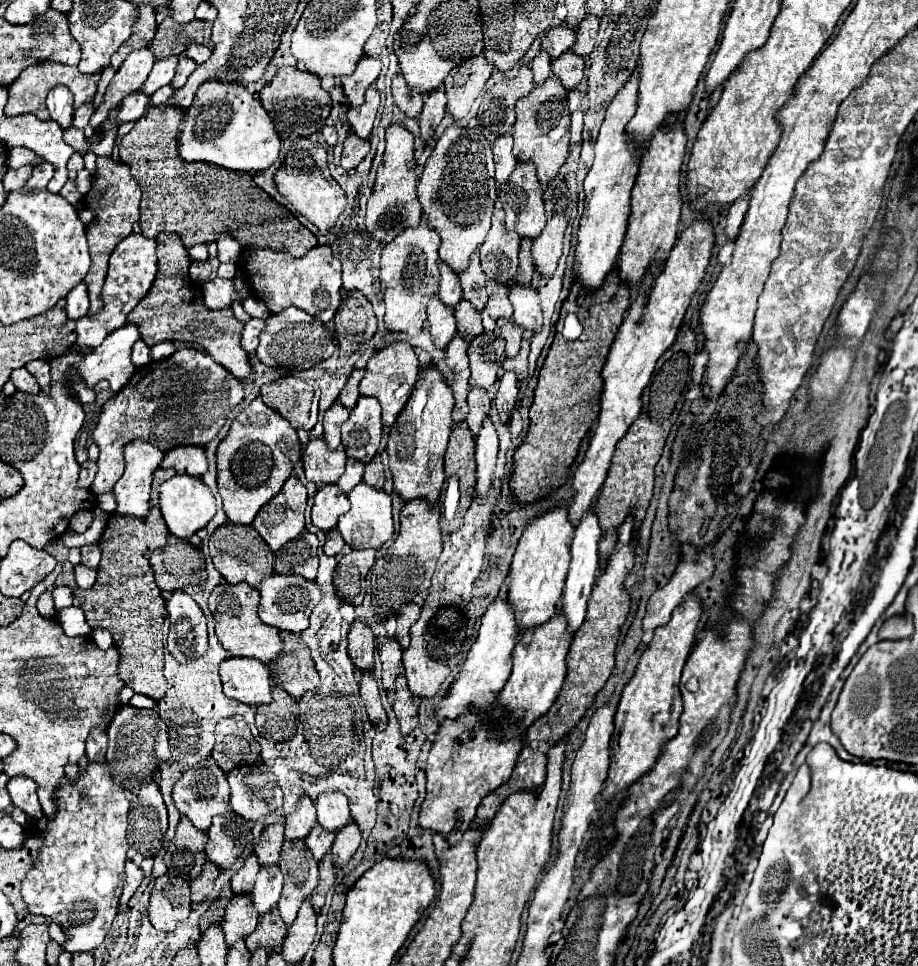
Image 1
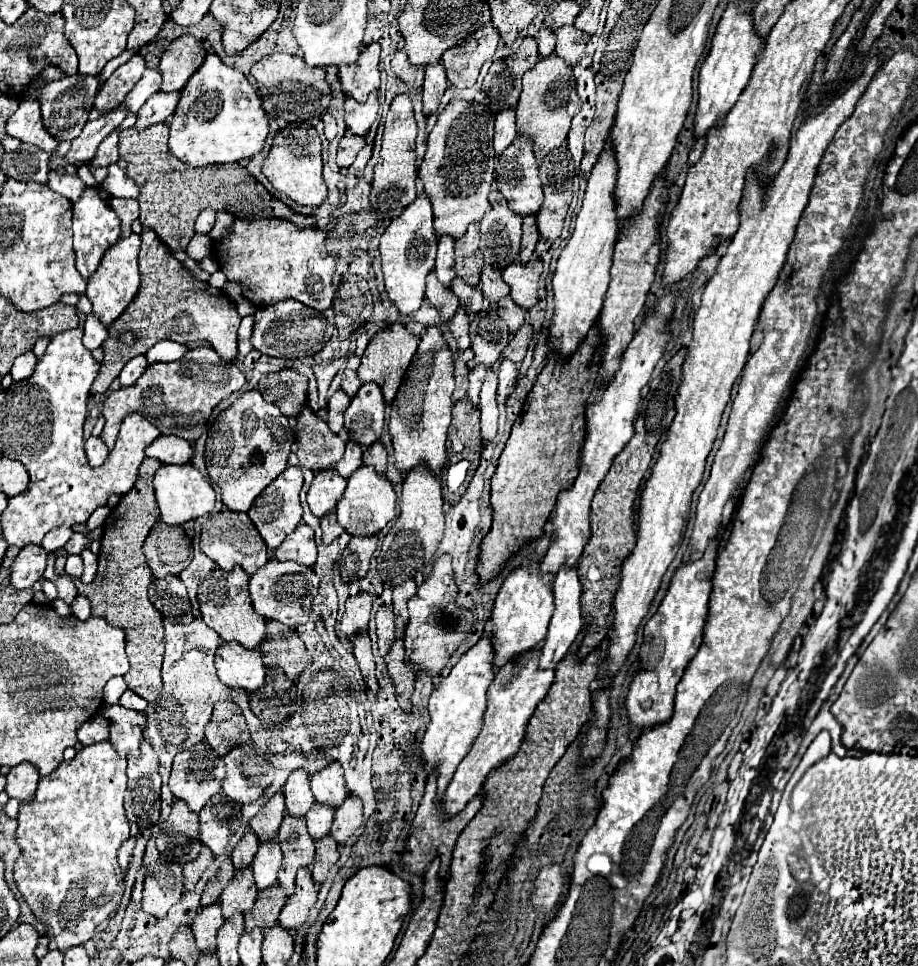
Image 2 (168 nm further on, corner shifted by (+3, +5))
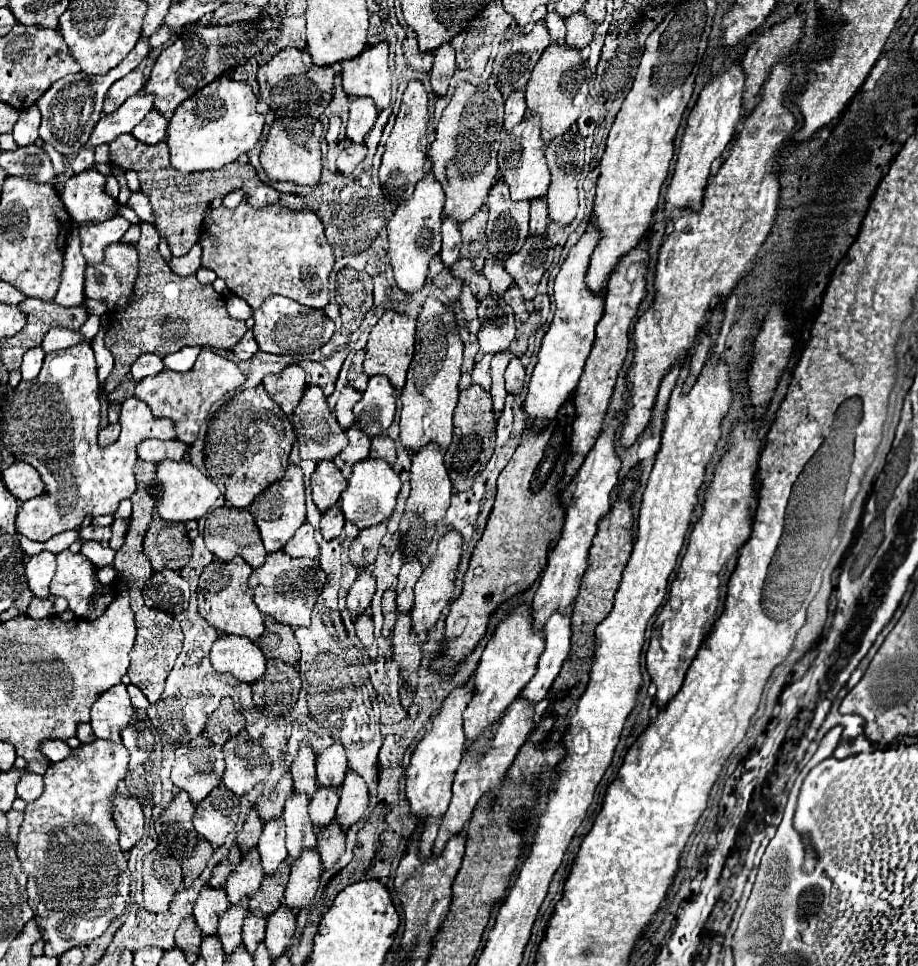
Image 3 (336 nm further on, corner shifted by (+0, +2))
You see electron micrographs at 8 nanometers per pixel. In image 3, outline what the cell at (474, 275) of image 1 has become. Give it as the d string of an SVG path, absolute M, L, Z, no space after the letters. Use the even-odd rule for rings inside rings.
M487 207L477 211L469 223L461 225L461 235L463 235L463 247L461 247L461 257L467 257L473 261L473 267L477 271L483 269L483 261L487 255L485 247L485 223L487 223Z

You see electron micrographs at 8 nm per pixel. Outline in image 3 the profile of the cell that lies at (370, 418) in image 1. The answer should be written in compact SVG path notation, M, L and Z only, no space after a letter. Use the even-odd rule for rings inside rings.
M375 375L369 379L369 387L365 389L361 401L353 409L355 427L359 427L369 437L383 435L393 423L395 415L395 391L389 379L383 375Z

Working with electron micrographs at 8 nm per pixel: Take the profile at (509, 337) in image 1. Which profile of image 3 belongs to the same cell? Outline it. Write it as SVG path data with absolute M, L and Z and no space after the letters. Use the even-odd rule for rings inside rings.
M513 285L513 287L509 287L509 291L503 295L503 299L505 299L505 303L513 309L515 319L517 319L519 323L525 323L527 317L529 317L529 311L527 311L525 301L521 299L521 291L517 291L517 287Z

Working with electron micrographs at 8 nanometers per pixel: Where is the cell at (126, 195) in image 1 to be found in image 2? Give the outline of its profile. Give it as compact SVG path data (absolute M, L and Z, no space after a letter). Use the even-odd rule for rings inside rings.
M110 198L110 208L120 216L122 220L122 238L128 238L132 234L132 222L138 218L138 202L136 200L120 200Z

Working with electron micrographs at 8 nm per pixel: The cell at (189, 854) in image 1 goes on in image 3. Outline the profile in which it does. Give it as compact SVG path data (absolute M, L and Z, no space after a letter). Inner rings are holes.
M185 791L177 793L171 801L169 809L155 821L155 829L159 835L159 851L173 855L175 859L191 857L199 837L193 829L195 805L185 795Z

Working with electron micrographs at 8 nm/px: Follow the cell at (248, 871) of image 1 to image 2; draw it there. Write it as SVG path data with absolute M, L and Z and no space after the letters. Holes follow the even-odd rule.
M248 826L242 840L236 844L234 852L232 852L232 862L234 862L234 868L244 868L248 864L252 864L252 858L258 850L258 838L254 836L254 830Z

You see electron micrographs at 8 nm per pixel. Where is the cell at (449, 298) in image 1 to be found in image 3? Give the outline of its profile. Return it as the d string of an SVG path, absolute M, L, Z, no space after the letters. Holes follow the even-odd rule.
M445 219L441 227L441 235L443 235L443 247L439 257L445 267L451 267L459 259L459 249L461 249L459 223L453 223L453 219Z

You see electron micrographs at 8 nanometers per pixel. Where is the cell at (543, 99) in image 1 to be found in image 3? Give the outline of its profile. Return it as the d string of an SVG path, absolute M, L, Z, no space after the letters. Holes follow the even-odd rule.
M551 43L541 55L527 83L525 99L527 111L541 119L541 139L545 143L551 143L553 139L565 135L569 127L579 119L579 115L593 105L593 99L587 89L589 77L591 71L581 59L579 51L573 47L565 47L565 43Z

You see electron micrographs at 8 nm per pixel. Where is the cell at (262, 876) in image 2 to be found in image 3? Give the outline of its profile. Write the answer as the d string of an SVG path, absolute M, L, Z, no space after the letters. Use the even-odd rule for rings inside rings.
M281 819L275 823L265 823L263 833L257 843L257 851L261 855L261 865L265 875L273 875L277 867L285 861L287 851L285 851L285 825Z

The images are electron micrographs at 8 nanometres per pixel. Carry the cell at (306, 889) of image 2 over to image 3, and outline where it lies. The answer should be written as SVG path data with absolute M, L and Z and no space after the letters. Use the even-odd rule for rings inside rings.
M305 851L305 855L301 855L301 859L297 859L297 863L293 863L291 867L283 905L291 911L301 911L305 907L311 907L319 887L321 873L323 869L317 851Z

